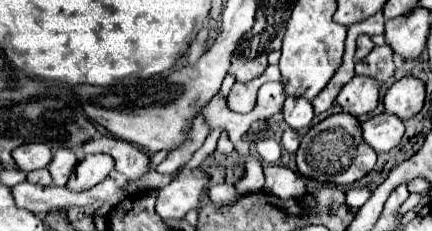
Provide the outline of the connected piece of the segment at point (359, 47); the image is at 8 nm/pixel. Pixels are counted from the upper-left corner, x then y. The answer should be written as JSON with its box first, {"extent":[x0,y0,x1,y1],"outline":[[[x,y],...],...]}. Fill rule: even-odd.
{"extent":[356,35,374,61],"outline":[[[358,35],[358,39],[356,39],[356,61],[364,59],[372,49],[374,49],[372,39],[368,35]]]}

